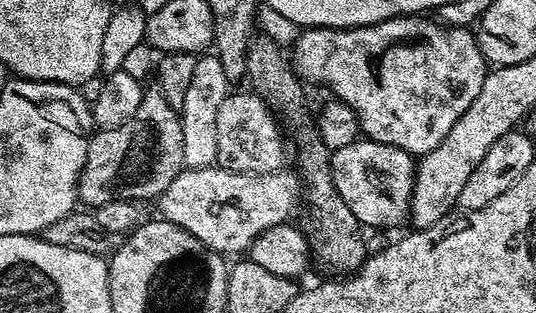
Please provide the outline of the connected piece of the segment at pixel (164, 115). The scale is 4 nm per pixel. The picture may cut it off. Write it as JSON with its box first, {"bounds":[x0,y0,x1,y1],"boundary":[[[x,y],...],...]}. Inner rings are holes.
{"bounds":[77,88,185,208],"boundary":[[[156,88],[146,89],[141,95],[139,108],[126,122],[120,122],[110,130],[98,129],[90,137],[85,163],[77,181],[78,199],[86,207],[95,208],[99,204],[107,204],[107,200],[142,200],[141,198],[156,199],[175,180],[175,176],[185,166],[183,160],[183,128],[178,111],[167,104],[163,92]]]}

